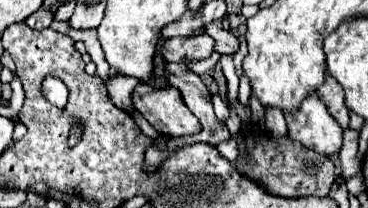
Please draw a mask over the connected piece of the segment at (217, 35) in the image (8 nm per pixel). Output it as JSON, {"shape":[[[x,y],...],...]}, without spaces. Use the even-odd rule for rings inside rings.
{"shape":[[[213,21],[207,25],[207,33],[215,39],[215,45],[213,45],[213,51],[217,51],[219,55],[227,53],[227,55],[233,55],[237,49],[239,49],[239,39],[231,33],[231,31],[225,31],[221,27],[221,21]]]}

